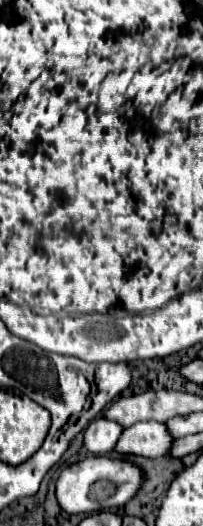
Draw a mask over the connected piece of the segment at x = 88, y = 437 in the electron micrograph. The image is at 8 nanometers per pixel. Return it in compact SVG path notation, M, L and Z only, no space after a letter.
M96 417L84 433L84 447L94 455L106 455L116 447L122 431L124 427L120 423L108 421L106 417Z

